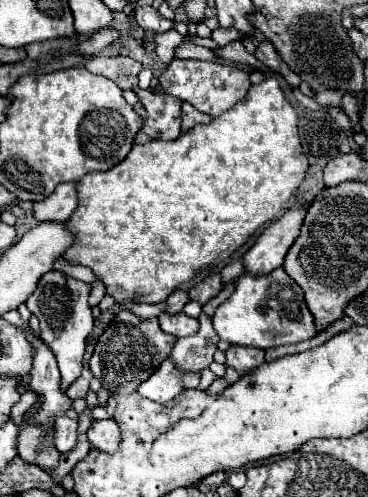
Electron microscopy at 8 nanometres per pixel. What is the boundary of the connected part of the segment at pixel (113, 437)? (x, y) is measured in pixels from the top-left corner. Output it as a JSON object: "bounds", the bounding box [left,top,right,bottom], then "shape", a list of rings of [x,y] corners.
{"bounds":[87,420,121,452],"shape":[[[93,420],[87,436],[89,436],[89,442],[103,452],[117,450],[117,446],[121,442],[115,420]]]}

